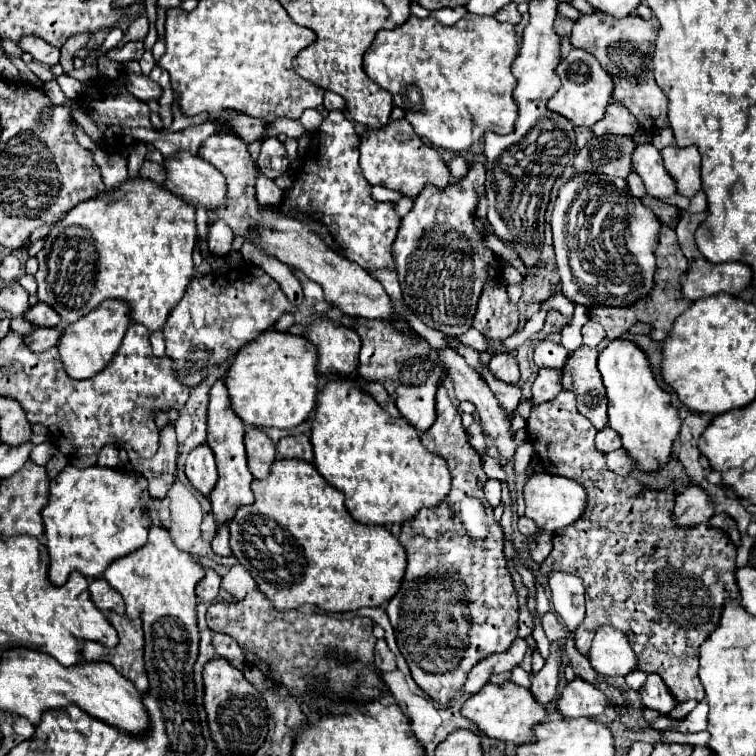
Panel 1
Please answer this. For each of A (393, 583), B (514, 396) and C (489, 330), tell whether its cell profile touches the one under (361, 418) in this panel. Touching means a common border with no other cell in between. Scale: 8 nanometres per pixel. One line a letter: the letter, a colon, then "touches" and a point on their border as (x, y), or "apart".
A: touches (343, 500)
B: apart
C: apart

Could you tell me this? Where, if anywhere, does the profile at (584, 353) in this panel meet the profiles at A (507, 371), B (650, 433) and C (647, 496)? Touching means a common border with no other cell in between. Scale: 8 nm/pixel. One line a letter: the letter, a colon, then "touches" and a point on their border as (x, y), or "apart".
A: apart
B: touches (604, 387)
C: touches (579, 411)

